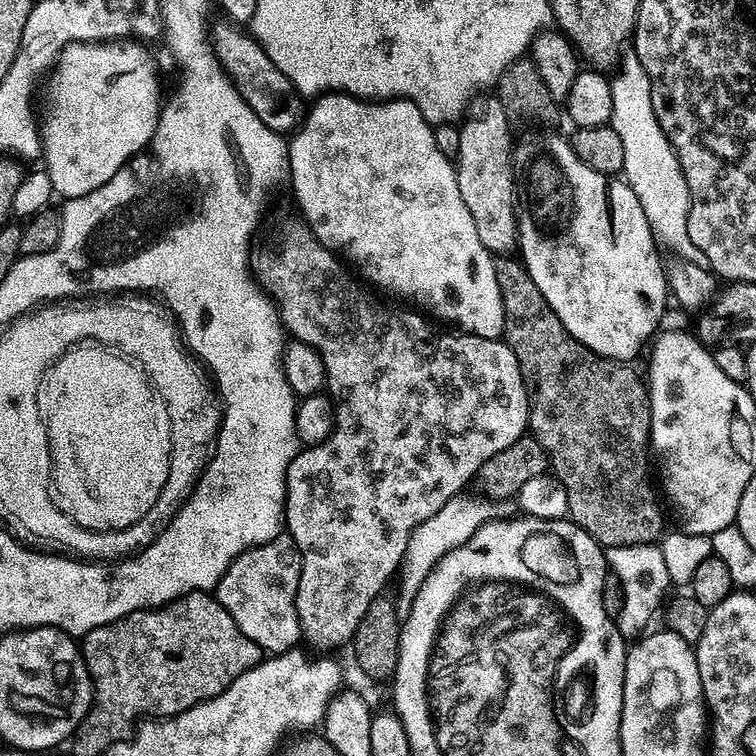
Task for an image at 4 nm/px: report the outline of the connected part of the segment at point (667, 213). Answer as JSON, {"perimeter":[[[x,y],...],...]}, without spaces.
{"perimeter":[[[628,50],[624,57],[621,55],[620,69],[617,70],[616,76],[611,77],[612,97],[615,106],[612,107],[612,119],[610,121],[612,128],[618,130],[618,139],[622,142],[622,147],[626,153],[626,162],[624,163],[623,179],[634,190],[638,202],[642,202],[642,210],[648,219],[648,225],[651,226],[653,233],[661,241],[676,246],[685,259],[695,264],[704,264],[705,258],[702,250],[690,242],[688,233],[688,211],[692,205],[692,195],[686,186],[686,178],[682,174],[682,166],[678,166],[676,151],[670,146],[666,134],[662,134],[662,126],[658,126],[658,118],[654,118],[654,102],[650,94],[650,78],[646,70],[642,70],[642,62],[638,62],[635,51]]]}

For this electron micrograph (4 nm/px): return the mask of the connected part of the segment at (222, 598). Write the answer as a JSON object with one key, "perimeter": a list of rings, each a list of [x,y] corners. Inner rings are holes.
{"perimeter":[[[281,534],[265,544],[255,544],[250,550],[242,555],[236,556],[234,562],[222,574],[214,589],[216,600],[234,618],[238,630],[250,638],[265,653],[275,654],[277,652],[288,652],[291,648],[301,643],[302,633],[300,631],[300,619],[296,609],[296,595],[298,594],[298,578],[302,570],[300,551],[292,542],[291,536]]]}

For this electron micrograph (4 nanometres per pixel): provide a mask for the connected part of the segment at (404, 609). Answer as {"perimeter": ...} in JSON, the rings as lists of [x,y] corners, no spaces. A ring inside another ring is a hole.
{"perimeter":[[[461,494],[450,498],[450,502],[446,502],[446,506],[442,506],[442,510],[438,510],[438,514],[434,514],[434,518],[428,518],[422,526],[418,526],[414,530],[414,534],[406,546],[402,565],[404,582],[400,588],[402,598],[400,597],[396,606],[396,613],[399,614],[402,622],[408,619],[412,609],[412,600],[418,594],[422,582],[426,582],[426,578],[432,573],[432,569],[436,567],[437,562],[447,552],[453,552],[455,548],[463,547],[467,540],[488,521],[508,518],[513,515],[514,504],[512,500],[490,501],[486,498],[479,498],[480,500],[478,500],[476,498],[470,499],[467,496]]]}

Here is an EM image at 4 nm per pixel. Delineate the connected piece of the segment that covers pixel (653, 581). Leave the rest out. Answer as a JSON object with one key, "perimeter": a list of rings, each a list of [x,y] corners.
{"perimeter":[[[653,542],[607,549],[606,559],[611,575],[616,576],[618,582],[622,582],[624,601],[622,610],[614,619],[617,630],[625,638],[639,637],[649,627],[647,624],[651,622],[652,615],[660,608],[664,590],[670,586],[665,559],[660,547],[659,543]]]}

